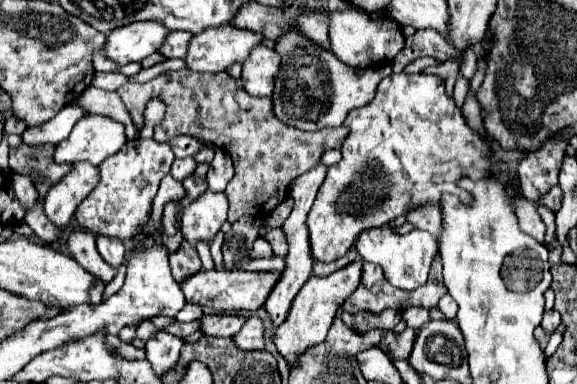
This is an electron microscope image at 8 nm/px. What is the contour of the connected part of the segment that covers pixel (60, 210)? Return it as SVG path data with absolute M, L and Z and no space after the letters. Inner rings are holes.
M73 163L73 169L45 195L45 213L59 229L67 229L73 211L99 183L99 171L91 163Z

